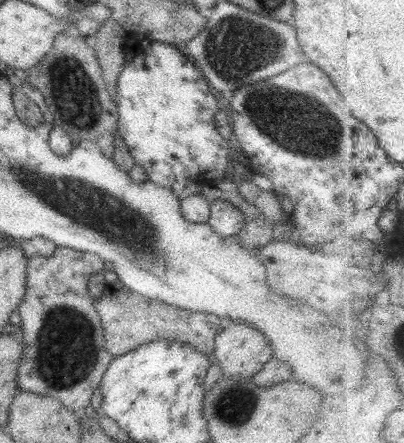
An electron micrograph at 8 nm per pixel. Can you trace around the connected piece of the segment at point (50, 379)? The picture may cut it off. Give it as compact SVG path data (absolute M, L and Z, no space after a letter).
M57 247L51 257L41 257L27 248L25 294L17 312L24 349L17 367L17 387L21 392L57 399L68 411L80 413L90 403L90 395L99 387L103 373L111 362L104 345L101 320L93 307L93 297L87 293L86 283L91 274L103 271L104 262L90 252Z

